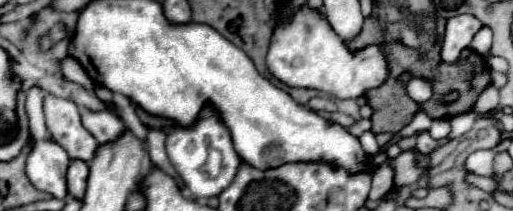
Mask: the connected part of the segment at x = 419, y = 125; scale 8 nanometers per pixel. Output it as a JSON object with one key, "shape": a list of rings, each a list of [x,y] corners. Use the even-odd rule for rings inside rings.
{"shape":[[[419,109],[419,111],[415,113],[415,117],[411,119],[411,123],[409,123],[407,127],[403,127],[403,129],[401,129],[401,133],[399,133],[397,137],[401,139],[401,137],[413,135],[413,133],[417,133],[417,131],[427,131],[427,129],[431,127],[431,121],[433,121],[433,119],[431,119],[423,109]]]}

